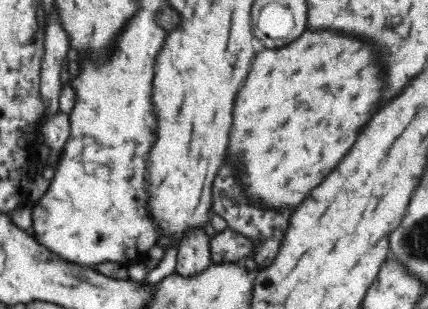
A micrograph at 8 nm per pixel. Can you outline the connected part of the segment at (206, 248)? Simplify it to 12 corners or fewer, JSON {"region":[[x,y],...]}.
{"region":[[204,230],[184,236],[174,273],[192,279],[212,266]]}

